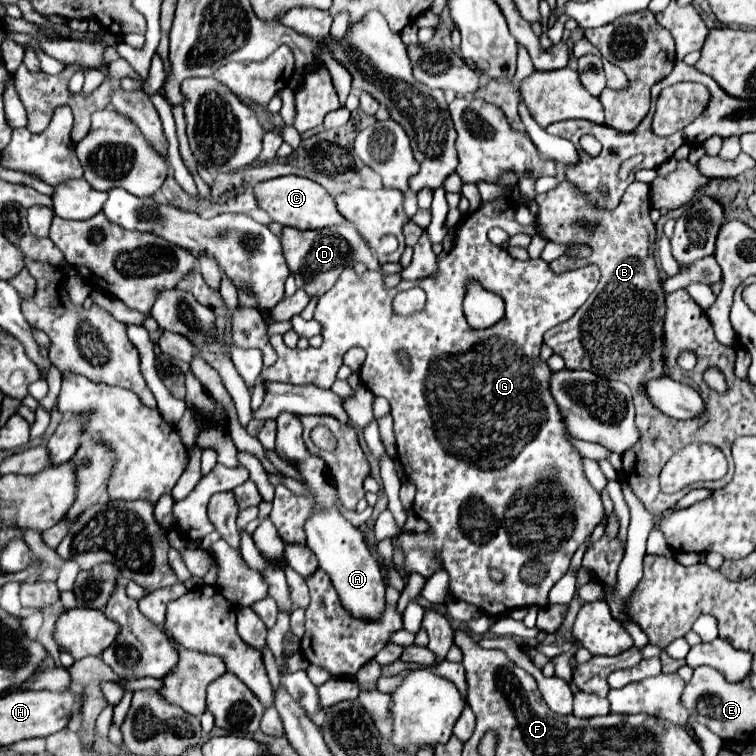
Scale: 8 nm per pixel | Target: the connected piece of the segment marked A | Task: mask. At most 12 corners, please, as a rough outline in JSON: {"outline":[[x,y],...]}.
{"outline":[[297,414],[277,416],[275,452],[315,492],[307,546],[339,600],[379,620],[385,585],[363,534],[335,508],[327,466]]}

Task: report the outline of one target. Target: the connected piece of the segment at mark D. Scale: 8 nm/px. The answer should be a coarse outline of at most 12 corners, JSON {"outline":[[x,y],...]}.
{"outline":[[351,226],[281,230],[297,288],[323,296],[357,262],[377,270]]}

